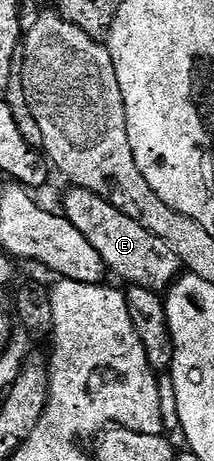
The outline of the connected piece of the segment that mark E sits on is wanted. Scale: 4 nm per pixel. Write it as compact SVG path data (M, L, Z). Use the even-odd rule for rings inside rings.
M69 186L67 190L68 192L64 195L62 213L70 221L70 225L74 225L74 229L78 229L78 233L82 233L82 237L86 237L86 241L90 241L90 245L94 245L98 257L102 257L105 268L111 274L113 271L118 278L125 279L125 284L150 289L157 293L167 292L168 288L180 278L182 268L178 257L174 257L173 251L159 237L154 237L154 233L146 233L146 229L142 229L142 225L138 225L138 221L130 221L130 217L126 217L126 213L118 213L118 209L114 209L102 197L90 193L90 189Z

